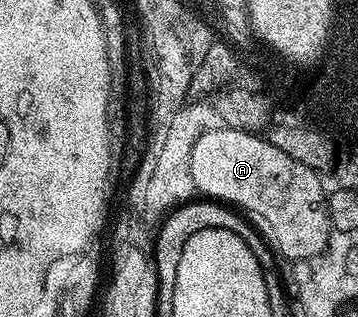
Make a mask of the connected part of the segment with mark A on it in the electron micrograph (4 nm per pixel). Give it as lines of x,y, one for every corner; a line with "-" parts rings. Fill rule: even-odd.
215,132
198,143
194,160
194,179
199,192
211,200
259,215
261,226
270,230
271,247
290,247
290,255
296,259
312,257
314,247
326,241
324,235
329,235
332,228
328,197
318,181
319,174
281,152
261,135

